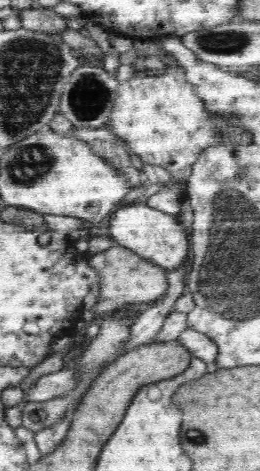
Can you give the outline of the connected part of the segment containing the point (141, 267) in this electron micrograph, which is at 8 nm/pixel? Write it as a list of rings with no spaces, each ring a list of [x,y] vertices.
[[[114,244],[110,249],[96,253],[90,259],[90,267],[100,273],[100,297],[96,305],[96,313],[99,316],[102,316],[102,313],[110,315],[108,311],[127,303],[154,303],[165,295],[169,287],[167,269],[145,260],[121,245]]]

